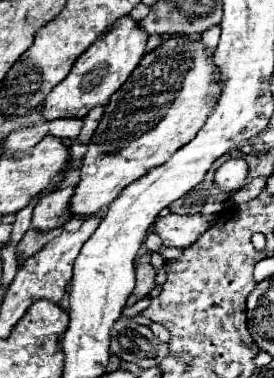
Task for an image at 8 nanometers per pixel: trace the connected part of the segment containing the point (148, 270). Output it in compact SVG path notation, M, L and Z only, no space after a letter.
M150 263L136 265L136 287L134 287L130 299L126 301L126 307L132 307L138 299L148 295L154 287L154 281L156 281L156 269Z

